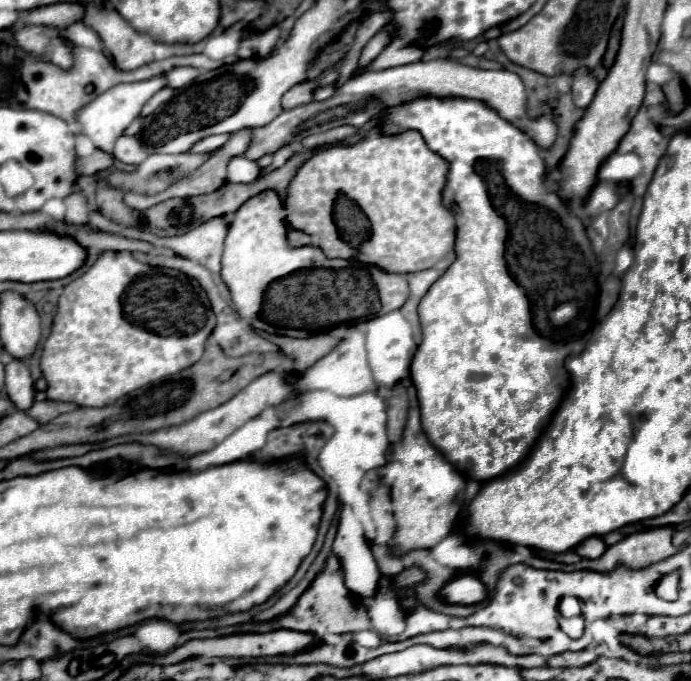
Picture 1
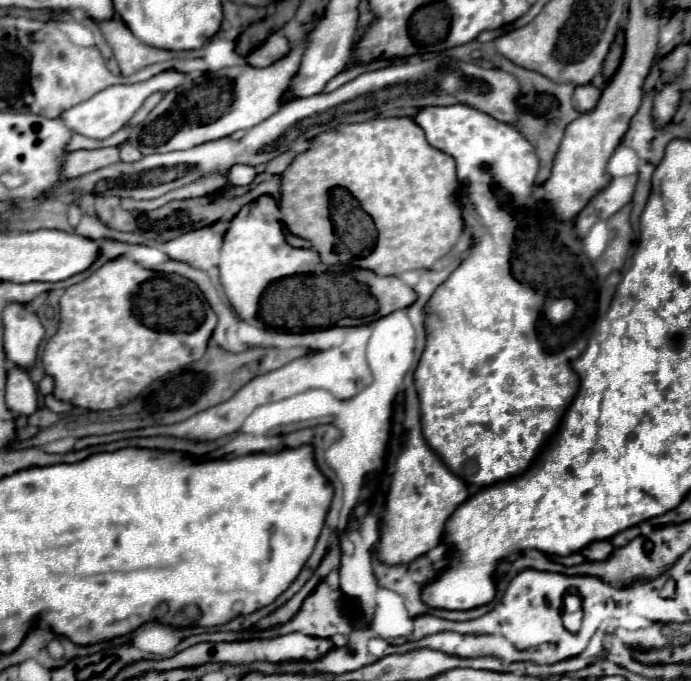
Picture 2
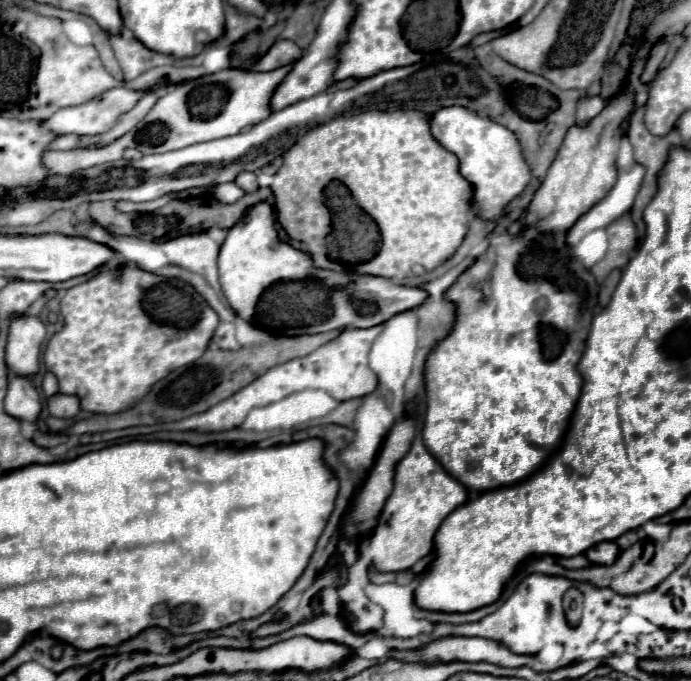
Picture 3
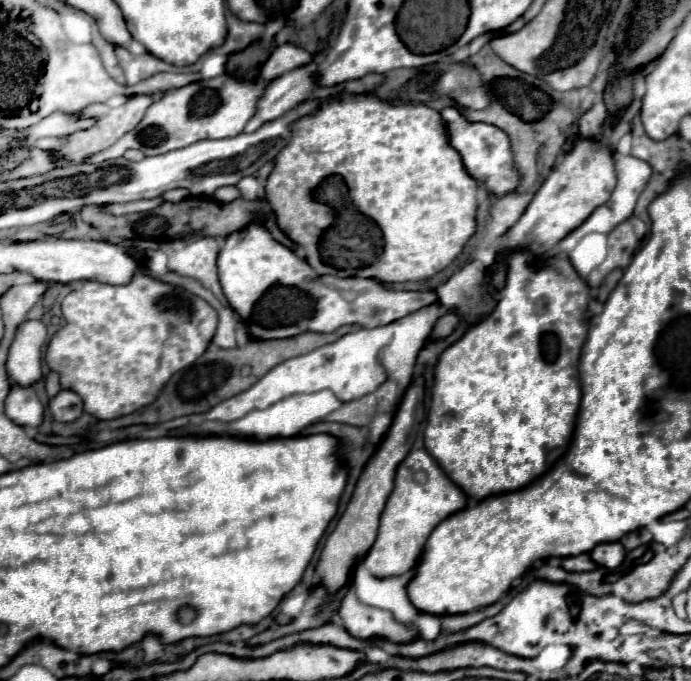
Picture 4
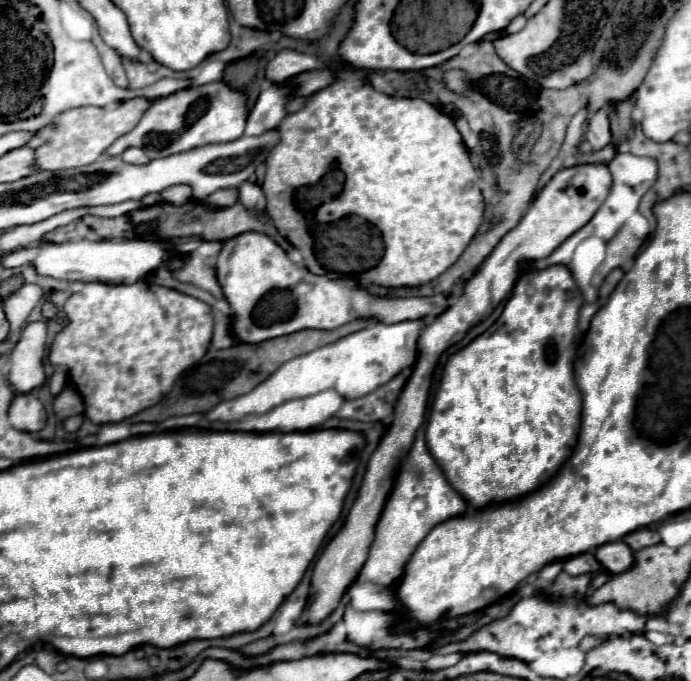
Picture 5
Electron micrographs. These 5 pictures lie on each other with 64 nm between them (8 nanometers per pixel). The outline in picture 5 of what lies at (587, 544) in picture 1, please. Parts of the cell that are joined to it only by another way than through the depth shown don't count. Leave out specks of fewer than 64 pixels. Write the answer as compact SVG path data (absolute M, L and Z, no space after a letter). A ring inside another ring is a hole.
M618 540L618 542L610 542L610 544L604 544L596 550L596 558L598 562L612 574L620 574L620 572L626 572L634 566L634 552L632 548Z

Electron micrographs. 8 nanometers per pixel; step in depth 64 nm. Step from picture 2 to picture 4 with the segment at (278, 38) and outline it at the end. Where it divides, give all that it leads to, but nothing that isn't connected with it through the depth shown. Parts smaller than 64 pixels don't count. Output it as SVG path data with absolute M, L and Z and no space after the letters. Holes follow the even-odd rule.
M284 44L284 46L278 46L272 56L266 60L266 64L262 66L260 70L260 78L262 80L276 80L280 78L282 74L294 70L294 68L300 68L300 66L306 66L312 62L312 54L294 46L294 44Z

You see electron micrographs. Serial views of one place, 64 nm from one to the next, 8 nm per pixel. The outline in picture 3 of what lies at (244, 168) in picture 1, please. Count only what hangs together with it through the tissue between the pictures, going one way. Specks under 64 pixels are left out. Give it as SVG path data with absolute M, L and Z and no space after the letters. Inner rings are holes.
M244 172L244 174L238 174L238 178L236 178L236 184L246 192L246 194L250 194L250 192L256 192L260 186L258 186L258 182L256 182L256 174L254 172Z

